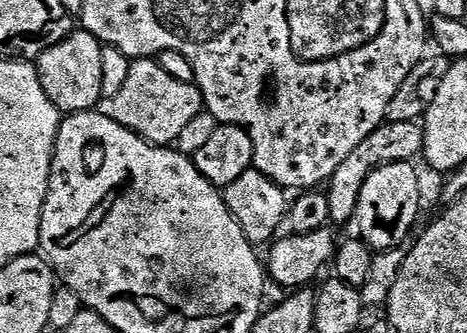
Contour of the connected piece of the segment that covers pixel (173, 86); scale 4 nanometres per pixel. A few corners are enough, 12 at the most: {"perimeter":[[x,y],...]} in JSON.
{"perimeter":[[154,58],[131,61],[108,113],[145,142],[175,143],[202,94]]}

